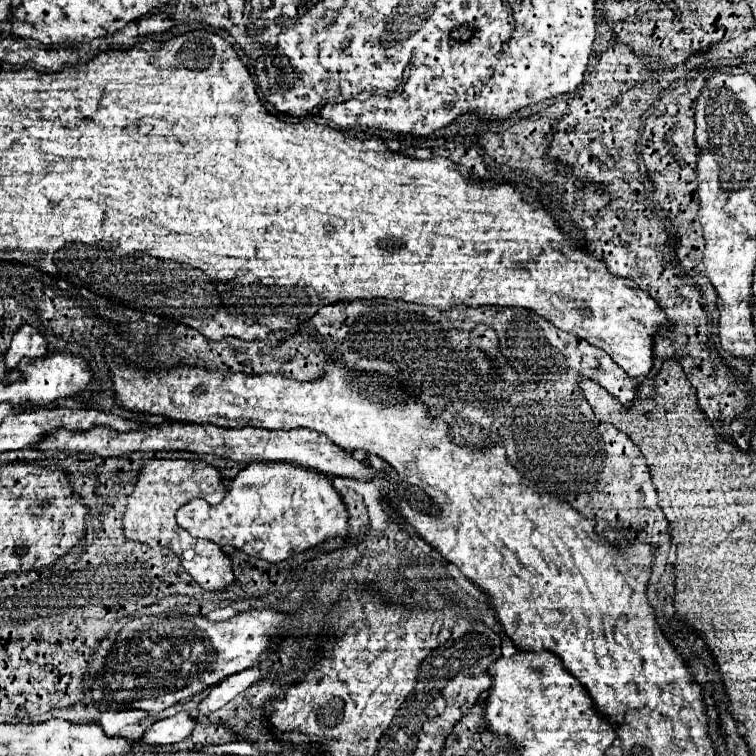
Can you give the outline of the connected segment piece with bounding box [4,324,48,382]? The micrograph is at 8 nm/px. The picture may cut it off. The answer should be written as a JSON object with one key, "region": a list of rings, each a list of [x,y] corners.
{"region":[[[22,326],[14,338],[12,338],[12,344],[10,344],[10,350],[6,352],[4,356],[4,362],[6,362],[6,382],[16,382],[20,378],[20,370],[18,370],[18,364],[20,360],[28,358],[28,360],[38,360],[38,358],[44,358],[48,352],[46,352],[46,340],[44,336],[32,328],[32,326]]]}

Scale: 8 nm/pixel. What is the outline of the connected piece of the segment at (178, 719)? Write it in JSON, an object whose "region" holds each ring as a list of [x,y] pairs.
{"region":[[[174,714],[166,720],[158,720],[152,724],[144,736],[142,742],[148,746],[170,746],[176,742],[182,742],[192,734],[194,720],[188,714]]]}

